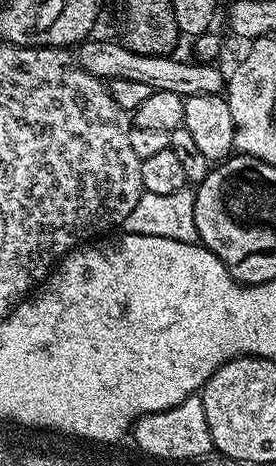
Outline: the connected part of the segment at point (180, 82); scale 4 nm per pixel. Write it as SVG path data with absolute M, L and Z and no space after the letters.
M90 39L83 42L77 50L77 59L85 71L105 82L115 79L138 81L147 84L152 90L175 92L181 97L191 95L215 95L224 93L227 86L226 75L212 63L181 62L176 58L165 55L163 57L143 56L141 53L131 52L124 43L115 40Z

